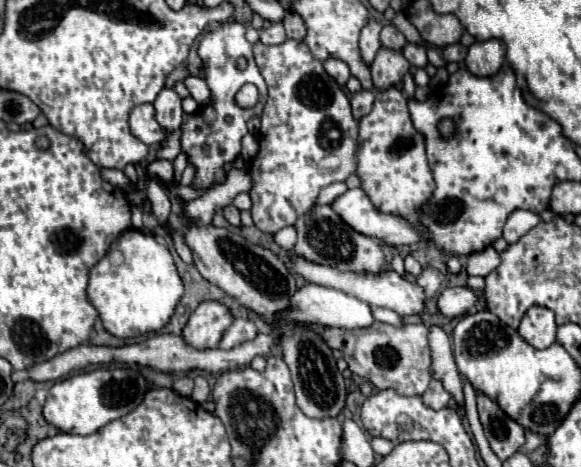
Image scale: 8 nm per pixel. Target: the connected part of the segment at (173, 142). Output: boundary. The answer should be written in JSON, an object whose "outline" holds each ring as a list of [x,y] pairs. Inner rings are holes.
{"outline":[[[174,130],[174,134],[166,140],[164,146],[156,148],[156,158],[158,160],[174,160],[180,154],[180,138],[182,138],[182,130]]]}

